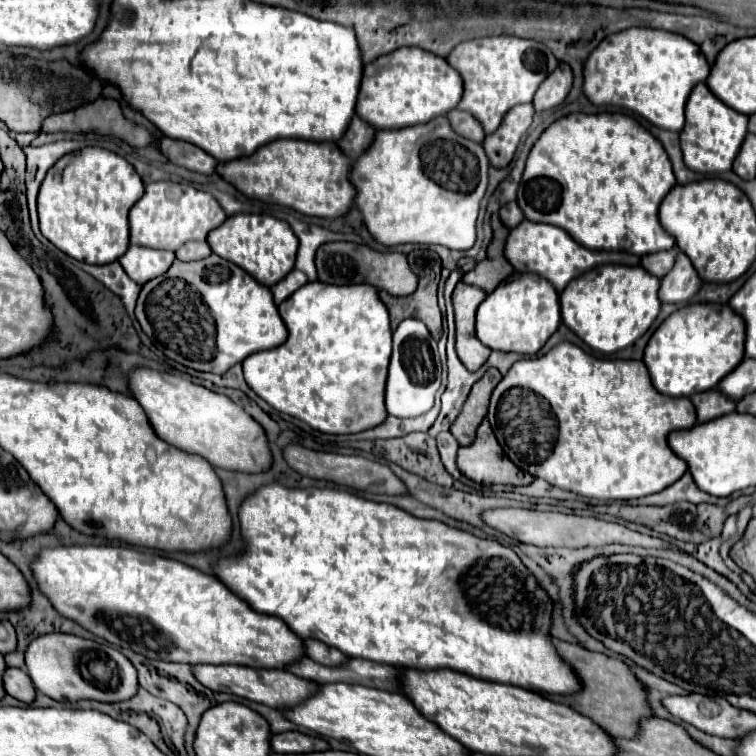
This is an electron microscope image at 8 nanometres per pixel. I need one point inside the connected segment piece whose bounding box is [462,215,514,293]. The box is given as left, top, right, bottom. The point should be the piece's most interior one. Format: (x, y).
(488, 277)

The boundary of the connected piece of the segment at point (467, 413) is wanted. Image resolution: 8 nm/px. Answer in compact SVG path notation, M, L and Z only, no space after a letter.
M490 367L484 373L484 377L478 381L478 385L474 385L474 389L470 391L470 397L466 399L462 413L456 417L454 425L450 427L450 433L454 435L454 439L460 441L460 445L470 445L474 441L476 427L480 425L480 421L484 419L484 415L488 411L490 393L500 383L500 379L502 379L500 371Z

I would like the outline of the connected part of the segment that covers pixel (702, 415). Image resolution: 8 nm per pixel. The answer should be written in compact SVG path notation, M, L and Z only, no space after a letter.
M716 389L706 391L706 393L696 393L690 397L690 401L696 407L696 417L698 423L706 423L712 421L716 417L722 417L726 413L732 413L736 409L734 401L726 399L722 393L718 393Z

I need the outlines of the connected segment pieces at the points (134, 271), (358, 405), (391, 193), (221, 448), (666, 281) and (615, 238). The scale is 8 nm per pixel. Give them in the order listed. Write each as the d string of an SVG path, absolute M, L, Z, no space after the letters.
M130 245L128 251L118 261L126 269L126 275L132 277L132 281L144 285L146 281L166 273L174 263L174 259L176 257L172 251L158 251L150 247Z
M310 281L278 305L280 317L288 327L284 345L260 351L244 359L244 379L250 389L270 407L308 423L322 433L360 433L382 425L388 417L384 407L384 385L392 353L392 327L388 311L370 285L328 285Z
M436 117L426 125L414 125L410 129L378 131L372 147L354 163L350 179L356 187L356 207L360 209L364 223L376 241L388 247L422 243L466 251L476 243L476 219L480 201L488 187L488 169L490 163L482 145L454 133L446 117Z
M134 367L128 371L128 389L142 405L154 433L162 441L176 445L182 451L196 453L214 467L230 471L260 473L270 467L264 429L226 395L218 395L172 373L148 367Z
M678 253L678 259L672 267L672 271L662 277L660 283L660 297L662 303L684 303L688 299L692 299L698 289L700 289L702 281L694 269L694 265L690 263L690 259L684 253Z
M570 113L554 121L534 143L518 205L526 219L562 227L588 249L646 255L672 249L676 243L662 229L656 211L674 185L676 177L662 143L634 117Z

